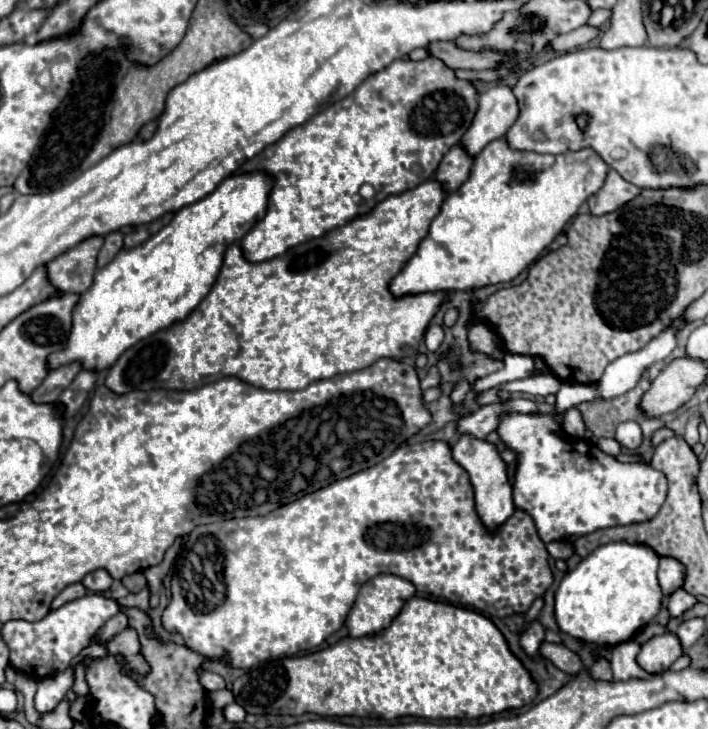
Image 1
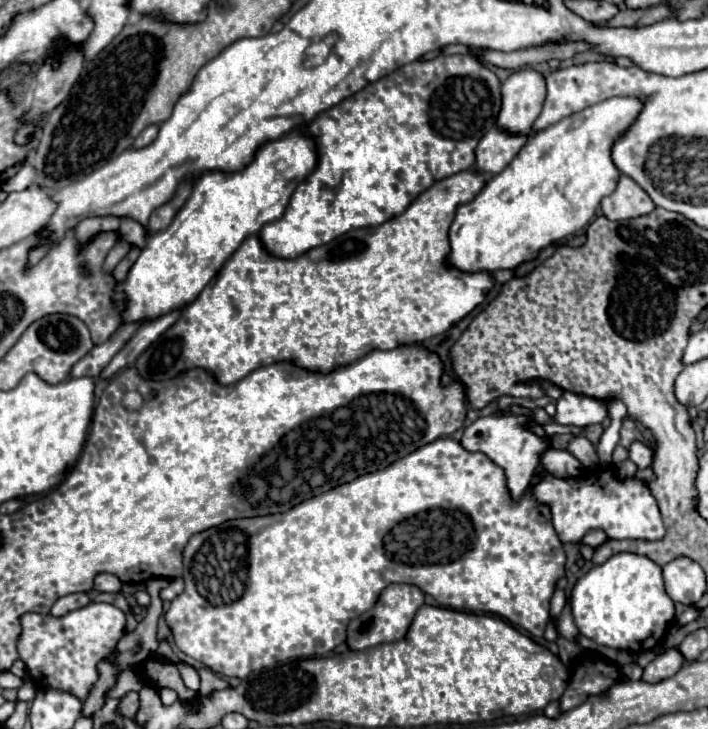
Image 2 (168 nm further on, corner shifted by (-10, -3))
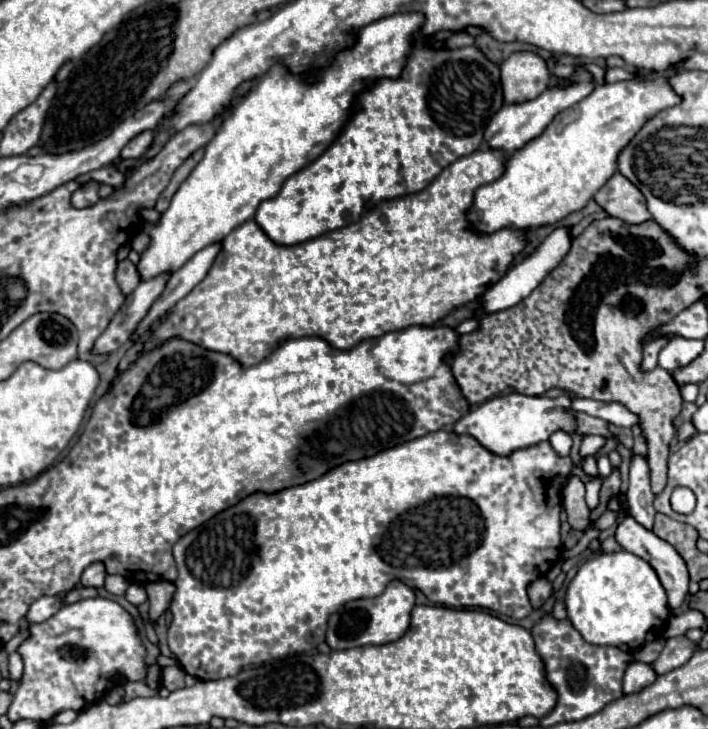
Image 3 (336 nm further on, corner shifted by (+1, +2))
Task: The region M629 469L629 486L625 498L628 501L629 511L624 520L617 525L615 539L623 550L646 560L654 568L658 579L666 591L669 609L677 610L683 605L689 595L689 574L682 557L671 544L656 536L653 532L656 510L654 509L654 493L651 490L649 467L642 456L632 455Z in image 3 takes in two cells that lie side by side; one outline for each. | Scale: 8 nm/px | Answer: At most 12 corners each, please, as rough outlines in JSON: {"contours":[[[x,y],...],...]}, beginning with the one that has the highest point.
{"contours":[[[632,455],[628,514],[653,531],[656,510],[649,467]],[[631,515],[617,525],[623,550],[646,560],[669,609],[689,595],[689,574],[671,544]]]}

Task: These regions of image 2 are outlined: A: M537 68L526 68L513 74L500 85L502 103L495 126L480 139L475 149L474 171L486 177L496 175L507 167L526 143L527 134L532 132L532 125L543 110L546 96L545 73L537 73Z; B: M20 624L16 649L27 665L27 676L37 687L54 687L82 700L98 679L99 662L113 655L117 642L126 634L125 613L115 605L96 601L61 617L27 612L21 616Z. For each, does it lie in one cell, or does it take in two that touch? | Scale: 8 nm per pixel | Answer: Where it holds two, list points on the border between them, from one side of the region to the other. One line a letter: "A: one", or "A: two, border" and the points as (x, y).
A: two, border (495, 126), (512, 134), (523, 134), (525, 136)
B: one

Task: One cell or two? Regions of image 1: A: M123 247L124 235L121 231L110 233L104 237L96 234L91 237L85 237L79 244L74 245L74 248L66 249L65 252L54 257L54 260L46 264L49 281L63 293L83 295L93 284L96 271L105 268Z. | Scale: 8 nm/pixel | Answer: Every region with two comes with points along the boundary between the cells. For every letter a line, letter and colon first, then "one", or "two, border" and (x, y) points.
A: two, border (104, 237), (96, 257), (98, 268)

